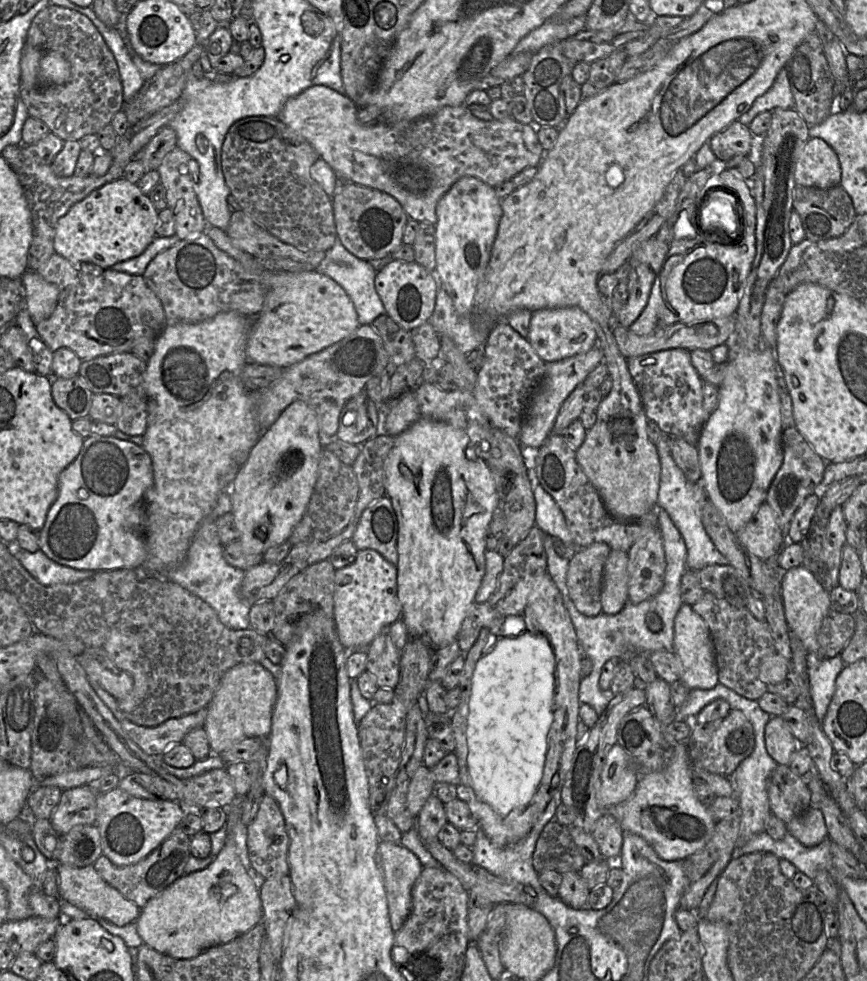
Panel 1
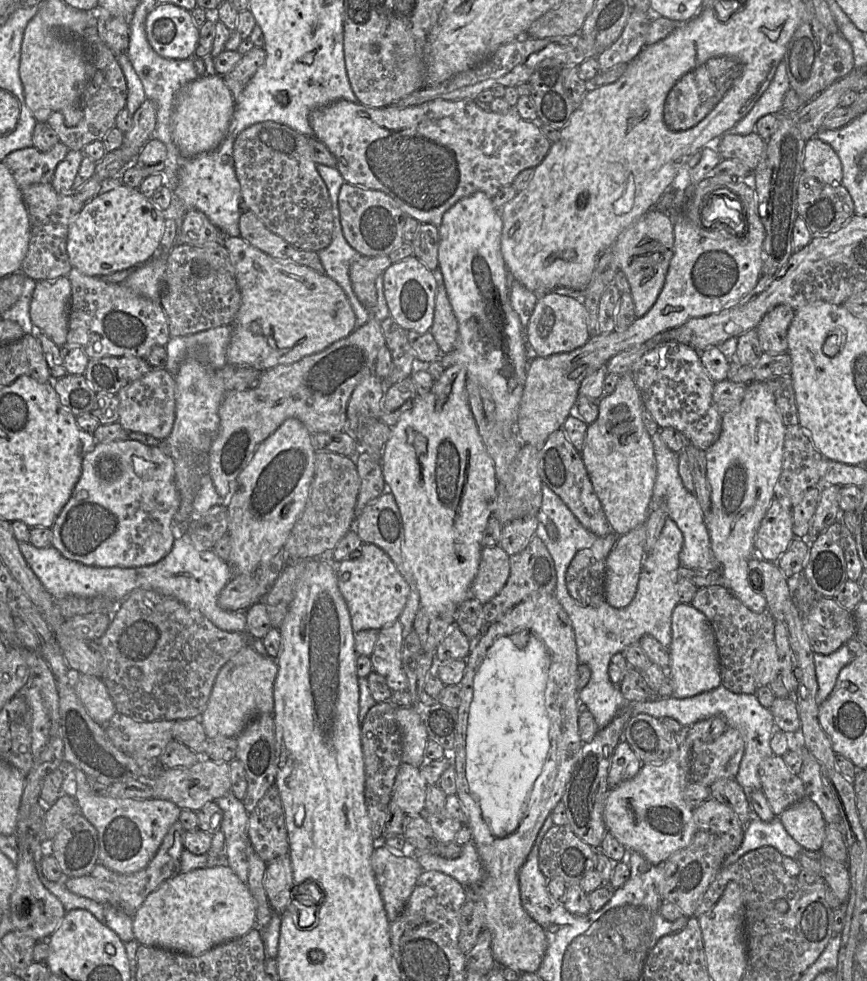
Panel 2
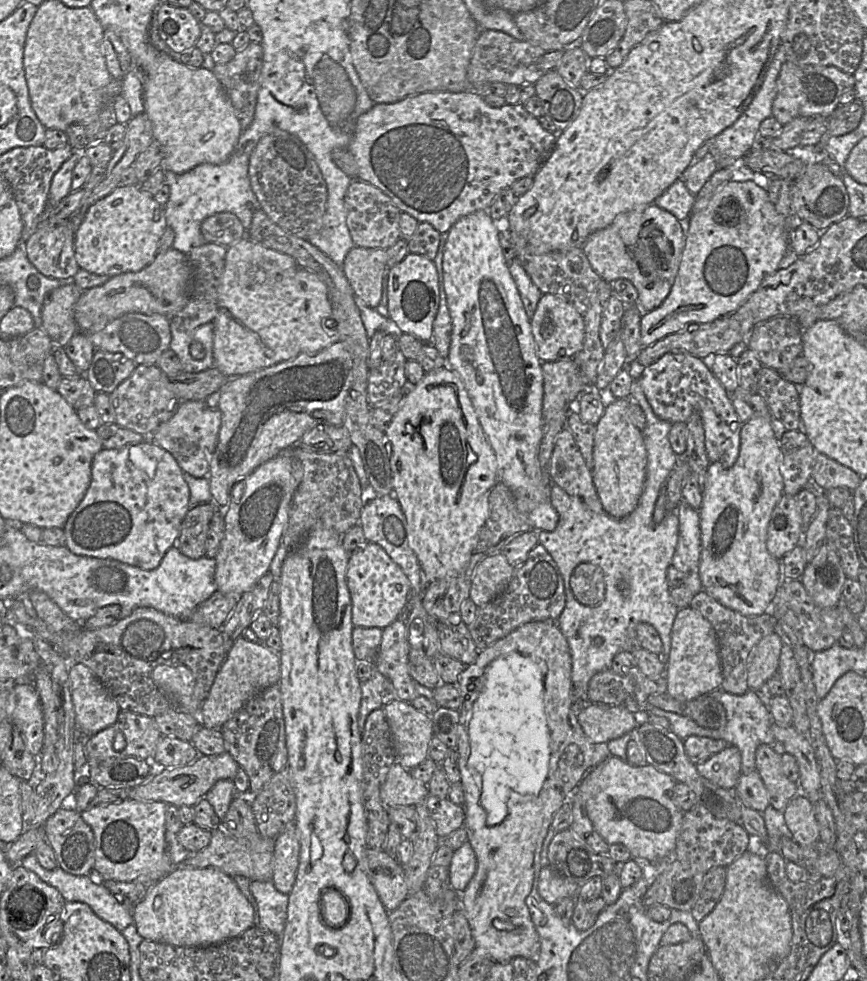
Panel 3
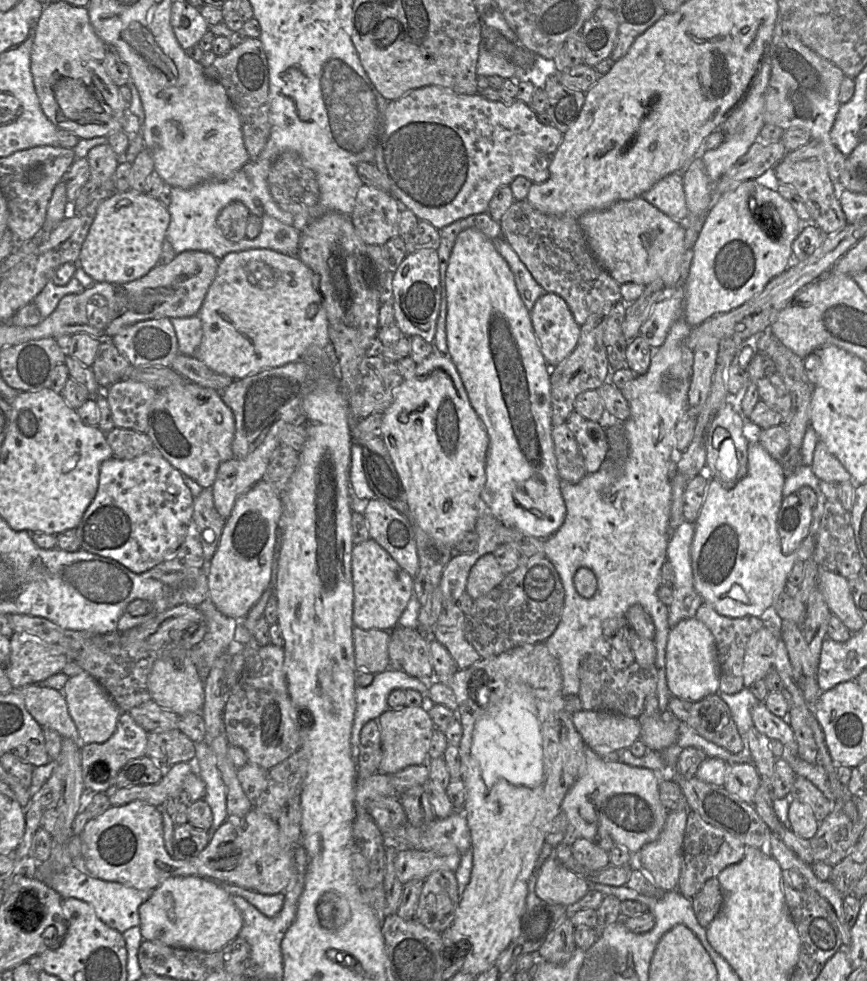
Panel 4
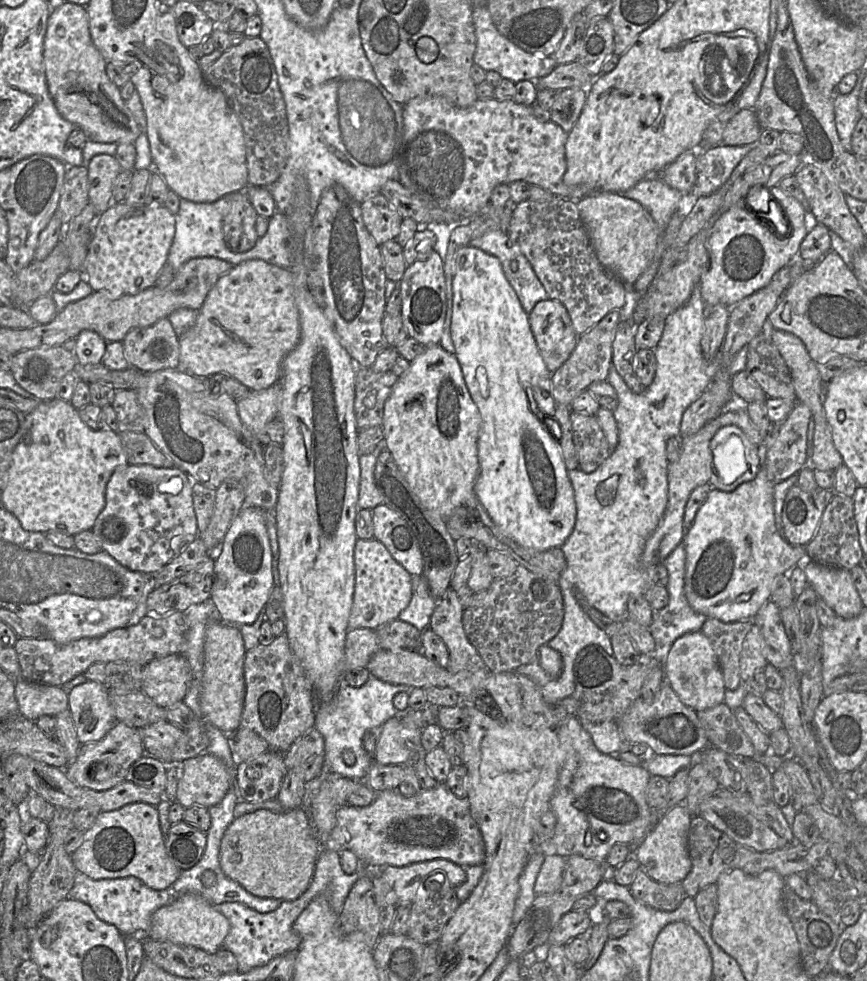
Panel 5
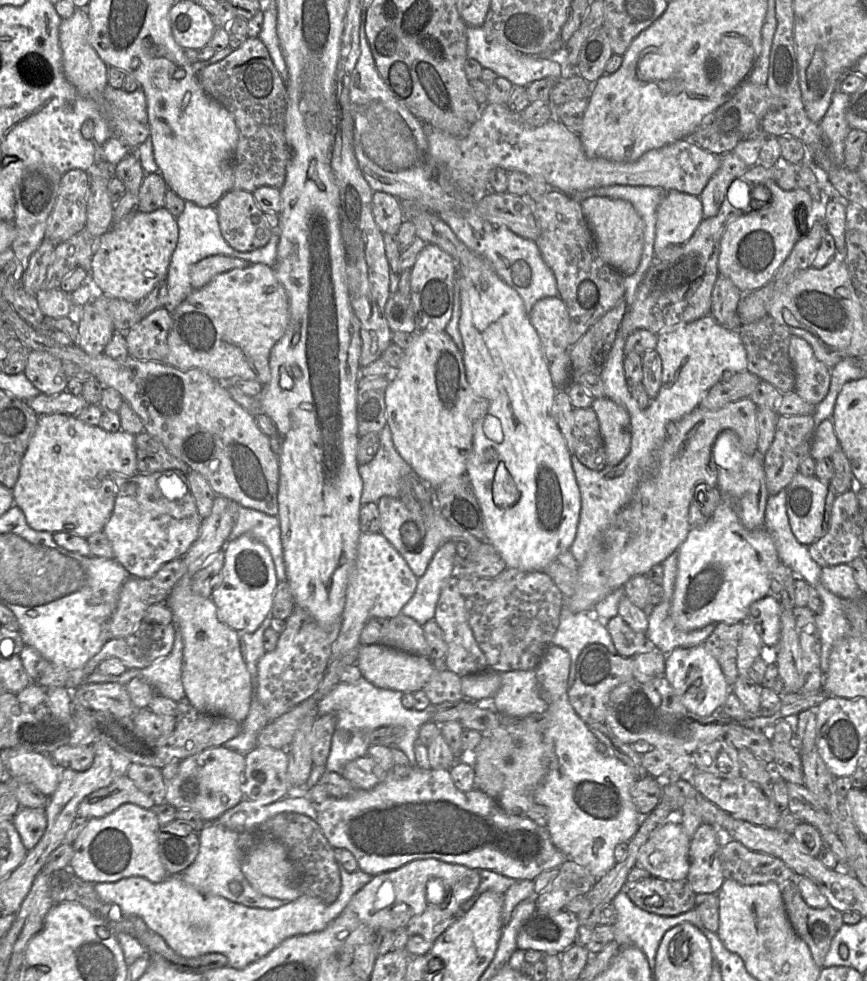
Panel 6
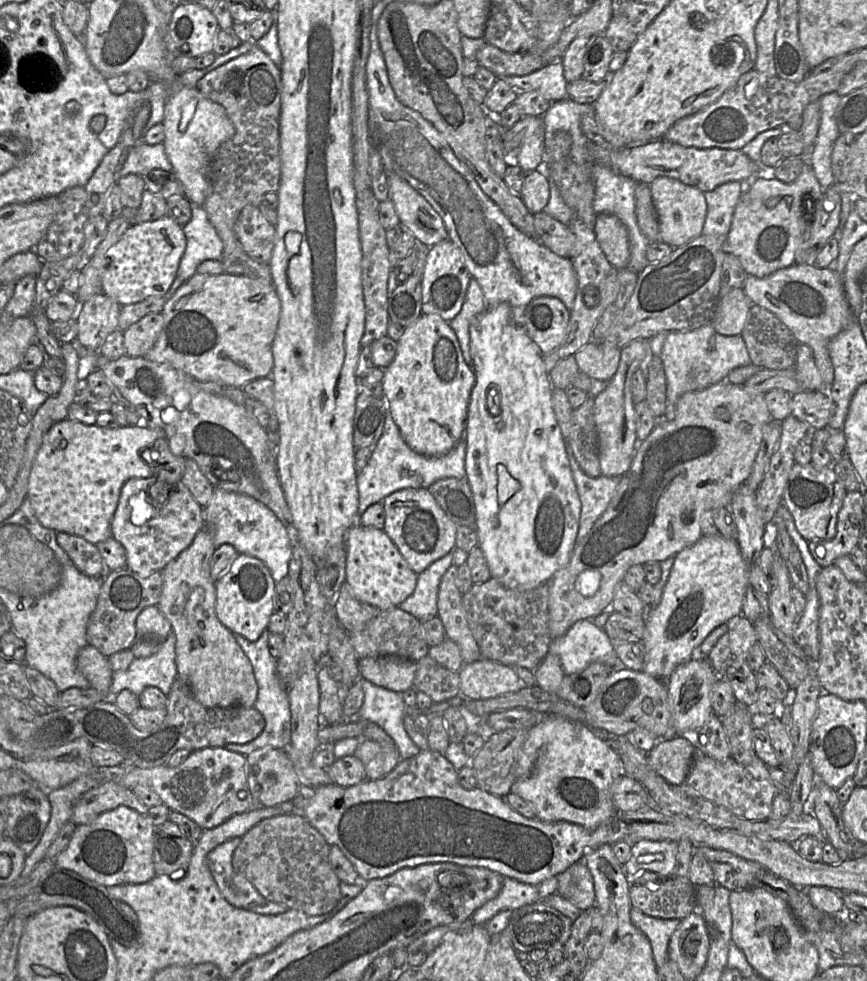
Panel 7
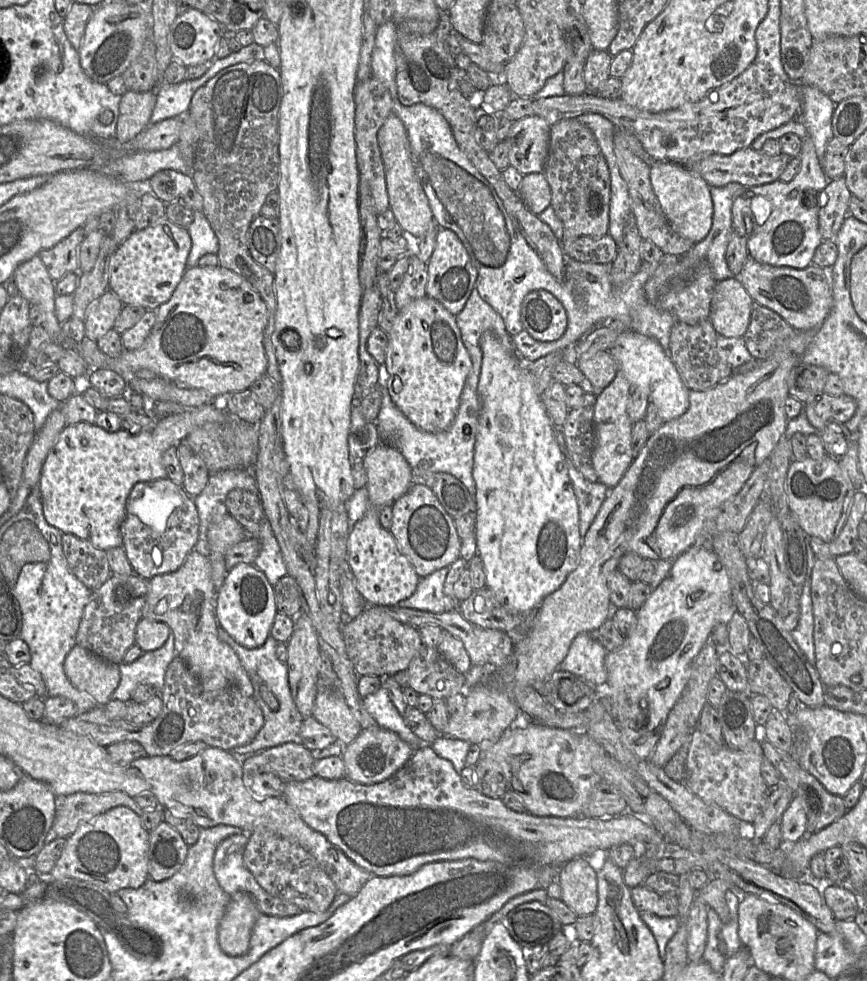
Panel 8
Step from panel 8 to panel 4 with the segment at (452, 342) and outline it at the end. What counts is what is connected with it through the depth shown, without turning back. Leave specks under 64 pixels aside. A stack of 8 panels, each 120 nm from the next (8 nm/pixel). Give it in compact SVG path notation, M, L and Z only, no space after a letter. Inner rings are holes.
M434 350L431 355L416 366L414 374L411 378L403 380L403 382L395 390L391 404L383 413L381 438L402 482L409 509L417 524L433 538L448 546L455 547L457 542L461 540L464 535L475 530L476 521L484 510L480 497L486 482L485 462L489 438L484 429L483 423L478 418L476 412L470 404L464 385L454 363L450 358L439 355L436 350Z

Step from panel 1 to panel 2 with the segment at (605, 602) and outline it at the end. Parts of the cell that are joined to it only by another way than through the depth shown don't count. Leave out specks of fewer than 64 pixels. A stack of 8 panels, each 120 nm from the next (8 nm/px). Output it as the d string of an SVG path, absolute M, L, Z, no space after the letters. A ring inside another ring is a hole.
M645 524L618 538L606 560L605 601L614 608L627 607L635 597L645 557Z

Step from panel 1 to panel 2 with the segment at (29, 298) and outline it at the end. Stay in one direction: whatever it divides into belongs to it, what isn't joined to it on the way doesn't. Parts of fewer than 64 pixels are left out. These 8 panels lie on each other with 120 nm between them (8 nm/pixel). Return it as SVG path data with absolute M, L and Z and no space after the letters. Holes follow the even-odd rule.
M66 276L36 282L37 283L30 301L30 319L36 329L36 333L46 335L57 346L63 347L66 344L68 334L71 282Z

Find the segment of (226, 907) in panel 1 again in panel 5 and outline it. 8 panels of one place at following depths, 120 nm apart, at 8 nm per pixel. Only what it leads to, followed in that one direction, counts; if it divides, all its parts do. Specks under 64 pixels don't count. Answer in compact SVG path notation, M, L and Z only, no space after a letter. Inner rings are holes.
M196 894L177 895L173 902L156 910L151 917L148 939L168 941L178 945L199 948L208 954L217 953L230 930L230 923L216 908Z

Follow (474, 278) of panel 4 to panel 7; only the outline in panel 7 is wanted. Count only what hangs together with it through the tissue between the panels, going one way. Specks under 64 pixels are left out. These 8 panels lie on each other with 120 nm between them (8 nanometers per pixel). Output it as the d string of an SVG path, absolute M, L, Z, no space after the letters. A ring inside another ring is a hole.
M396 174L387 175L387 181L389 198L403 228L408 229L425 246L448 239L442 218L422 195ZM502 302L486 309L473 318L469 326L470 334L470 356L472 359L472 370L475 383L470 394L468 404L466 428L464 438L466 441L465 472L466 480L470 486L475 506L475 528L478 536L478 547L484 553L490 569L491 578L497 579L504 586L515 590L531 590L544 583L549 583L553 575L565 567L571 558L576 545L576 537L579 528L581 502L578 497L573 480L568 456L565 450L565 441L556 421L551 405L552 384L545 370L543 355L537 345L527 334L524 327L515 325L512 321L511 307ZM503 464L509 474L519 482L520 489L505 504L499 505L497 499L497 465Z

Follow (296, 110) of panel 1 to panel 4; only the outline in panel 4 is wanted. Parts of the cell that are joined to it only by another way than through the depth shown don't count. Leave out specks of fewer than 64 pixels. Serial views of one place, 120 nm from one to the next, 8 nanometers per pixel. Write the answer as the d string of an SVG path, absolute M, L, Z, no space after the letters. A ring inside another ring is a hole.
M426 86L406 93L401 98L390 101L387 104L384 116L384 124L380 140L375 149L373 164L384 175L390 186L390 194L403 208L412 211L419 221L424 220L438 231L453 222L480 213L486 213L488 205L495 191L501 186L509 186L518 176L523 176L532 183L542 183L549 178L549 165L553 155L561 143L563 133L553 125L543 125L531 110L527 103L519 100L512 102L490 101L479 94L457 94L450 89L438 86Z

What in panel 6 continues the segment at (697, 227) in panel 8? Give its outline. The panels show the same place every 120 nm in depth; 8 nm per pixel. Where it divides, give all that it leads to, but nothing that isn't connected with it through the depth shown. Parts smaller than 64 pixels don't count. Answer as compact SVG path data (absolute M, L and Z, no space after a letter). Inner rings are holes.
M676 190L666 192L656 211L654 260L665 247L686 243L703 220L699 196Z

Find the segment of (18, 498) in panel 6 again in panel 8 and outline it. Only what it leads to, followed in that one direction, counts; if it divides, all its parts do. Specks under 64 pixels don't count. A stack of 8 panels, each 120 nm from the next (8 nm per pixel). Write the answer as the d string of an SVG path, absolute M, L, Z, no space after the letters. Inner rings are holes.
M220 403L187 408L175 415L159 418L151 431L137 435L133 435L123 428L116 432L109 432L97 424L87 422L66 425L41 468L39 485L43 514L47 523L59 529L62 534L73 534L102 550L122 546L120 526L126 517L126 501L133 486L138 482L166 479L167 472L162 465L163 453L172 446L177 447L189 433L207 423L229 424L235 437L239 464L241 466L252 466L253 473L258 454L258 424L250 424L233 417Z

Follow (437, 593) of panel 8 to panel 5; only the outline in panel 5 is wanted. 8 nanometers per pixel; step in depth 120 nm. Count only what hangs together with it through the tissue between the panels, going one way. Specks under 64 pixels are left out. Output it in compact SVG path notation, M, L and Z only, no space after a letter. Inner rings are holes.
M411 575L412 598L409 605L400 612L398 620L413 625L422 632L429 626L431 615L436 607L436 601L429 590L426 579Z

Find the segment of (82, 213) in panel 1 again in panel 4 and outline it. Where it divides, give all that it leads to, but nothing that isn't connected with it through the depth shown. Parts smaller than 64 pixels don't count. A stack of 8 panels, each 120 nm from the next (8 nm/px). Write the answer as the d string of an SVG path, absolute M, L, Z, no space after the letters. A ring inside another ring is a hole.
M133 190L113 193L97 209L78 266L95 283L125 284L140 279L158 265L169 223L168 209L158 199Z

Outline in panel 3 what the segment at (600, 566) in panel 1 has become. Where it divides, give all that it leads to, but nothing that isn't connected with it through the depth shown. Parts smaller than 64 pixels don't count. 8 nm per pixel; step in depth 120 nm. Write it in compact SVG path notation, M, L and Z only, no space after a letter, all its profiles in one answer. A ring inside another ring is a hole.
M580 563L571 574L570 588L579 603L589 607L599 605L605 596L602 569L593 563Z

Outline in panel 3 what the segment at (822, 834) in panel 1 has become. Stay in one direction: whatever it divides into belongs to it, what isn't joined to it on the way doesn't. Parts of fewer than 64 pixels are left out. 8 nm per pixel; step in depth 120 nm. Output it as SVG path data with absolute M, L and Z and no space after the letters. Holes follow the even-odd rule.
M798 793L783 810L785 823L793 840L800 846L819 840L819 826L815 817L813 802L804 794Z

